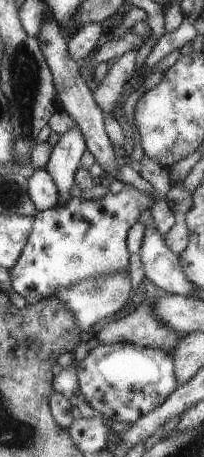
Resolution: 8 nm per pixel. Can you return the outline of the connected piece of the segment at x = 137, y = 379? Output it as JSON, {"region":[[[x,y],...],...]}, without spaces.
{"region":[[[100,343],[88,352],[85,359],[76,362],[76,375],[84,400],[108,420],[132,423],[149,411],[156,409],[178,385],[174,375],[174,358],[162,347],[140,347],[139,345]]]}

